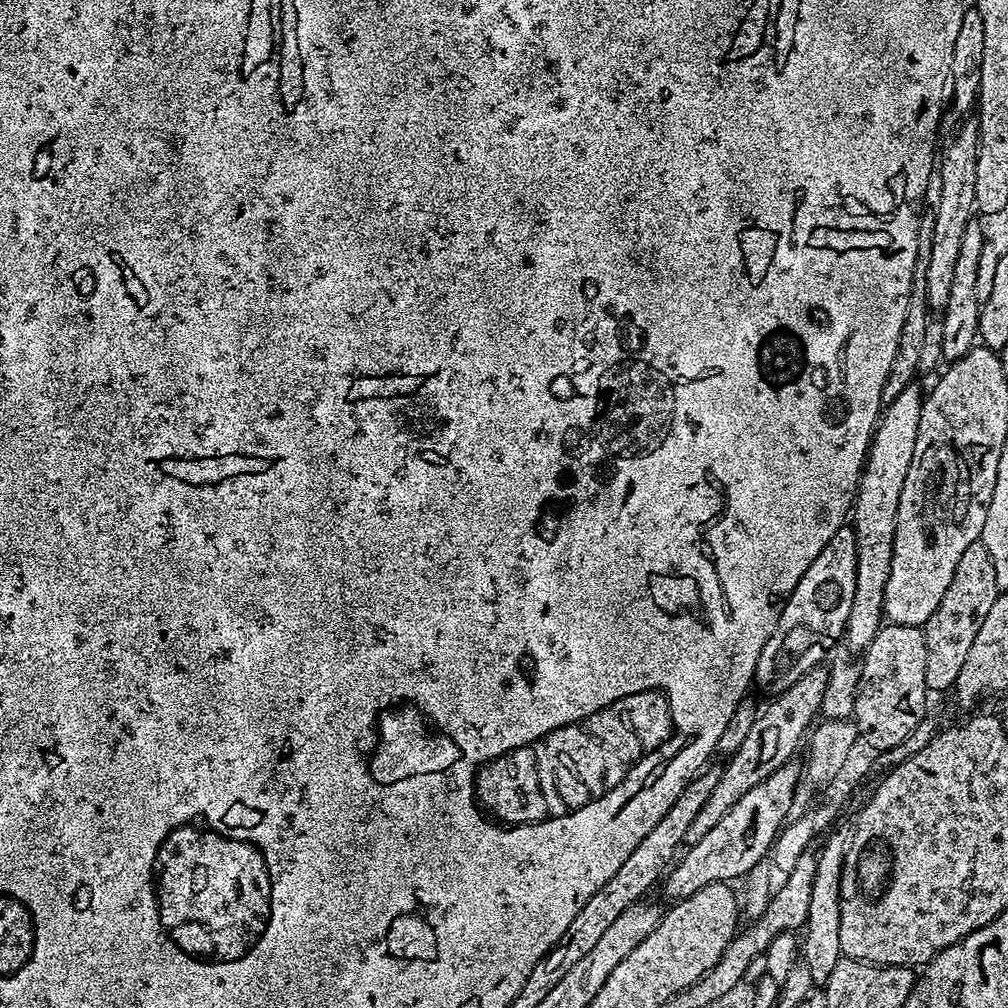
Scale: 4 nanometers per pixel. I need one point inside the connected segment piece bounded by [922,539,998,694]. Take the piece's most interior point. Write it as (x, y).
(949, 632)

